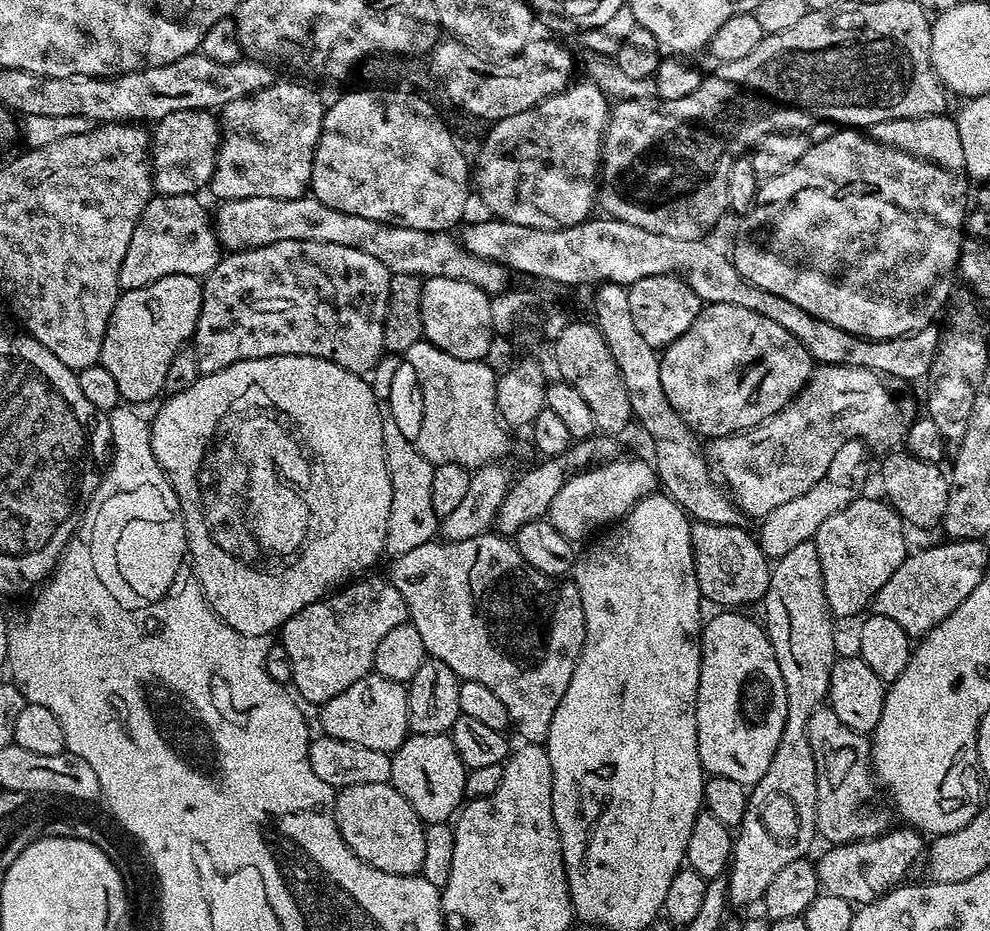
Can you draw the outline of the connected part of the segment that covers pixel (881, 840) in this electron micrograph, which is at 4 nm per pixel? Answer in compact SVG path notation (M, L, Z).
M900 826L897 832L889 830L873 840L833 844L825 849L814 860L821 889L834 894L834 898L846 898L852 905L859 906L885 896L891 888L897 887L915 866L916 859L925 855L926 840L915 828Z

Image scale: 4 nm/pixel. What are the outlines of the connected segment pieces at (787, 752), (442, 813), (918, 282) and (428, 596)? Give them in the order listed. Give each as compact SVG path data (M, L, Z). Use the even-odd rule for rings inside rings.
M815 539L794 546L790 554L772 564L770 586L762 601L764 617L762 623L768 634L768 641L778 658L778 670L782 670L782 682L786 686L786 726L782 726L782 738L778 750L766 774L748 792L748 805L732 845L732 863L726 873L728 899L733 905L752 904L763 901L766 886L783 870L789 862L803 860L812 848L812 839L817 839L816 807L818 806L818 774L814 766L814 754L810 750L810 738L806 726L810 714L827 701L830 686L830 670L838 658L836 652L836 632L832 629L834 617L828 610L824 583L822 582L822 562L818 558Z
M416 734L409 735L408 739L398 746L398 750L391 753L392 757L392 787L414 806L414 810L424 821L425 825L443 824L451 821L457 815L458 809L465 803L464 787L468 772L464 767L462 758L458 758L458 750L454 750L454 742L451 735Z
M951 115L923 116L922 118L906 118L905 120L887 120L874 124L867 130L845 127L834 134L834 138L826 138L826 142L813 144L790 170L782 170L778 178L770 178L761 183L756 201L749 212L743 213L740 233L736 236L736 245L730 248L732 265L754 286L762 286L762 290L770 290L770 294L778 294L794 306L802 306L806 314L814 314L814 318L822 318L822 322L830 322L830 326L838 326L855 336L867 340L885 340L898 338L911 332L922 330L933 323L936 315L945 311L954 291L954 283L960 267L960 246L964 243L966 217L970 211L970 181L966 174L966 157L962 155L962 142L958 138L958 126Z
M495 531L483 532L478 538L466 538L466 542L450 542L437 538L417 546L401 556L391 557L386 578L402 594L408 607L408 620L422 634L422 646L431 659L444 662L460 680L482 682L497 698L502 698L502 706L506 706L511 727L521 737L521 741L530 744L544 744L550 734L550 722L554 722L554 710L558 710L558 702L562 702L562 694L566 694L566 686L570 686L570 678L574 678L574 666L582 654L582 646L586 638L586 614L582 610L582 598L578 594L575 583L564 578L548 577L545 572L534 570L522 554L518 554L515 543L509 537L501 536Z

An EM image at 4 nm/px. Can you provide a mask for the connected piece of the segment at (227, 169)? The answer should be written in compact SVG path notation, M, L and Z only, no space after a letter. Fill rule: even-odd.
M283 80L219 109L220 149L210 185L217 201L298 198L309 191L326 100L304 84Z

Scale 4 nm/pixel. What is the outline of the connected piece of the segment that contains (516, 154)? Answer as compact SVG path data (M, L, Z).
M577 79L575 82L562 89L558 94L538 102L530 110L522 110L522 114L510 114L510 118L502 118L491 125L492 128L484 136L480 144L480 153L474 156L474 188L480 191L480 200L489 208L493 217L514 222L518 226L530 226L531 228L545 228L557 232L559 228L569 228L575 224L583 224L593 215L592 207L598 204L598 177L602 172L602 153L604 151L604 131L608 125L610 115L610 100L603 88L596 83L595 79Z

